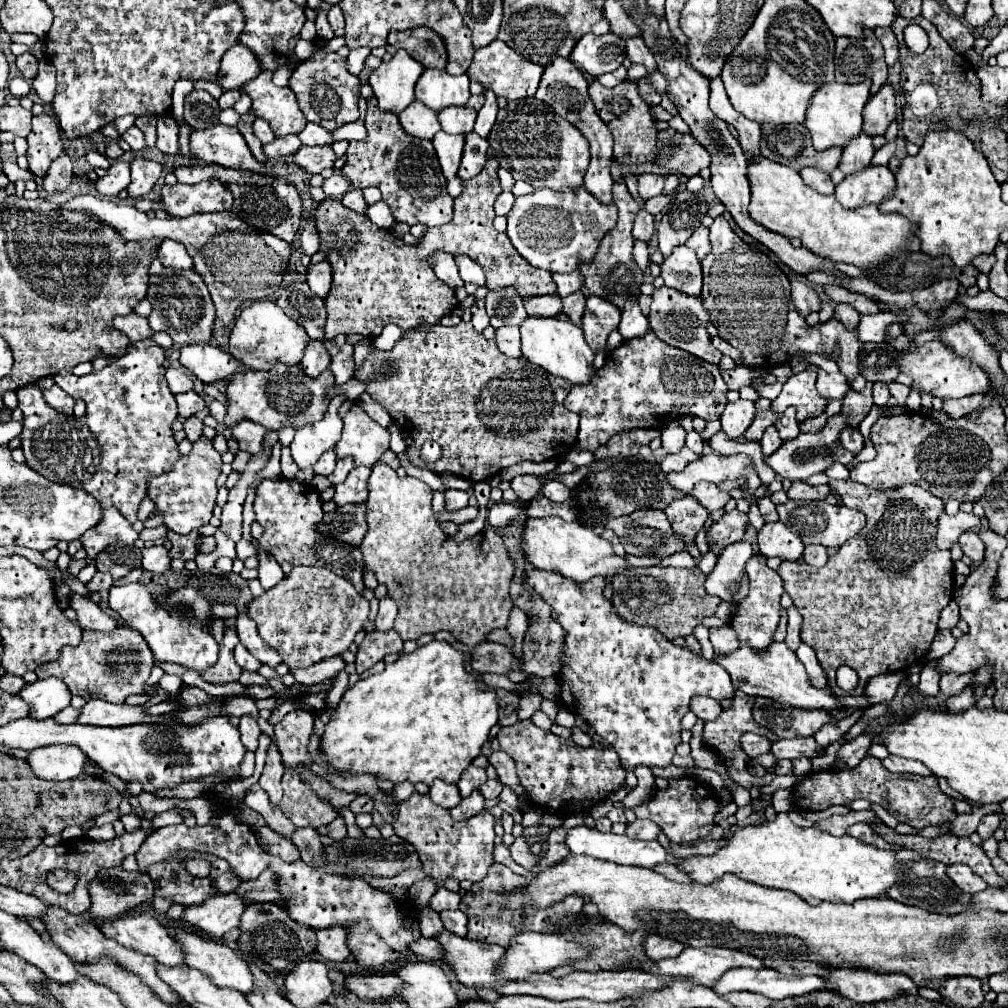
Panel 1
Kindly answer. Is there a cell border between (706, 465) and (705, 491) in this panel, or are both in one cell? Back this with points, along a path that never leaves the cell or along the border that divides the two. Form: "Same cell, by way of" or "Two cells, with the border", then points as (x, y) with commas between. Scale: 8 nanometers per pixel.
Two cells, with the border (691, 493), (693, 491), (693, 488), (697, 486), (699, 482), (707, 481), (717, 485)

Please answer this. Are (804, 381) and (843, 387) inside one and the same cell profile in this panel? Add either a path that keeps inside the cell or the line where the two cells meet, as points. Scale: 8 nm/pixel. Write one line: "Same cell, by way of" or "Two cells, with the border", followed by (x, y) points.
Two cells, with the border (806, 369), (817, 373), (817, 392), (821, 395), (821, 398), (824, 398), (826, 401), (828, 401)

